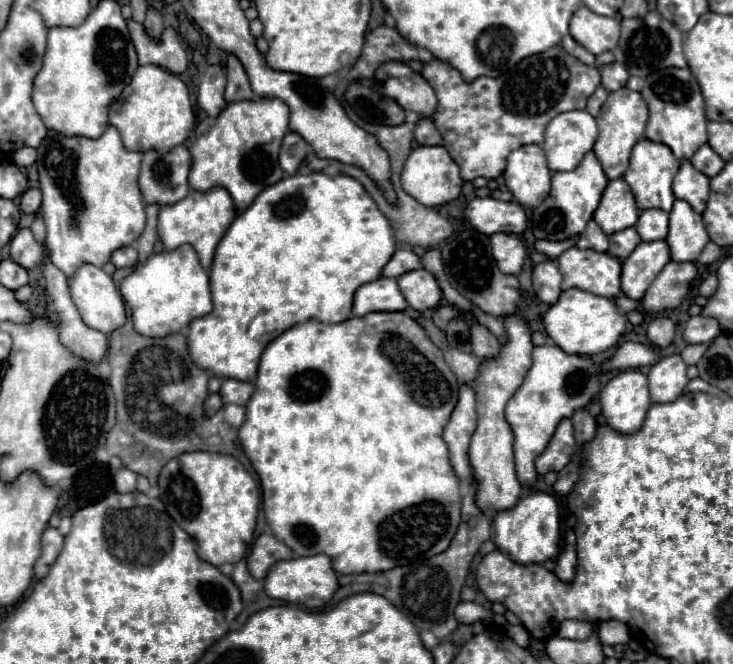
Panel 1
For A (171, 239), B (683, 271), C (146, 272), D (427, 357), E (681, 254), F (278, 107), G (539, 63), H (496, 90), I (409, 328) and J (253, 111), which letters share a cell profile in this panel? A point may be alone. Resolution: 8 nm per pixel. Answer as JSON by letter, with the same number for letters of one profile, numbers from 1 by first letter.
{"A":1,"B":2,"C":3,"D":4,"E":5,"F":6,"G":7,"H":7,"I":4,"J":6}

